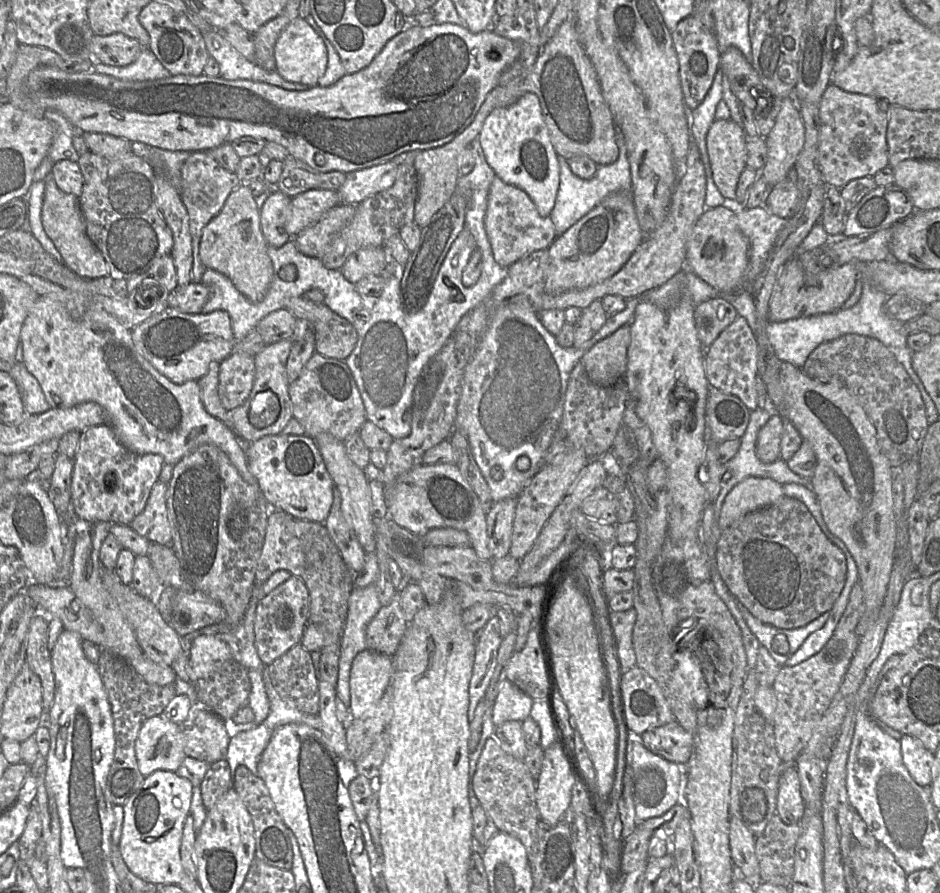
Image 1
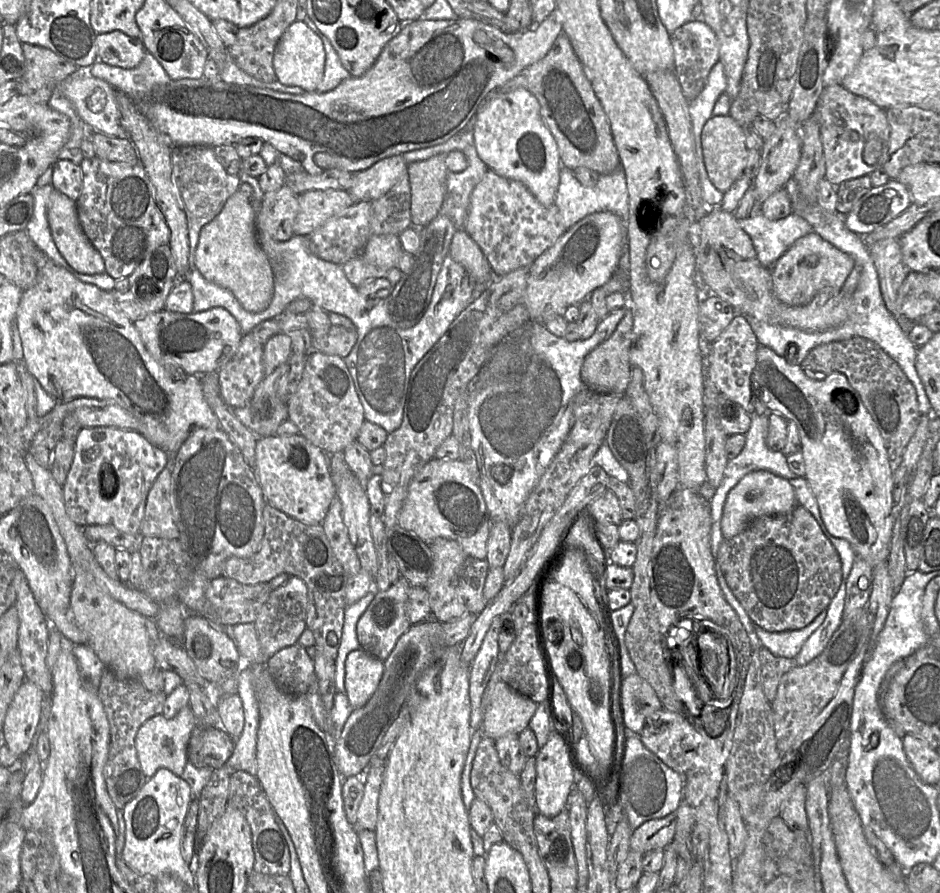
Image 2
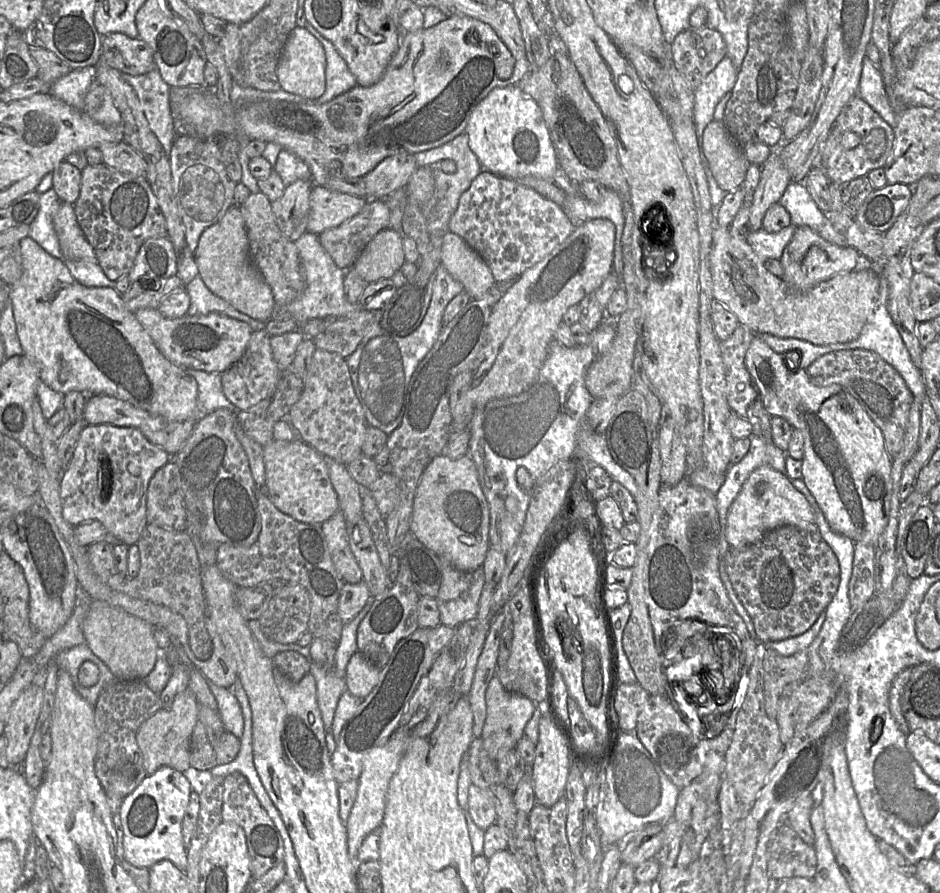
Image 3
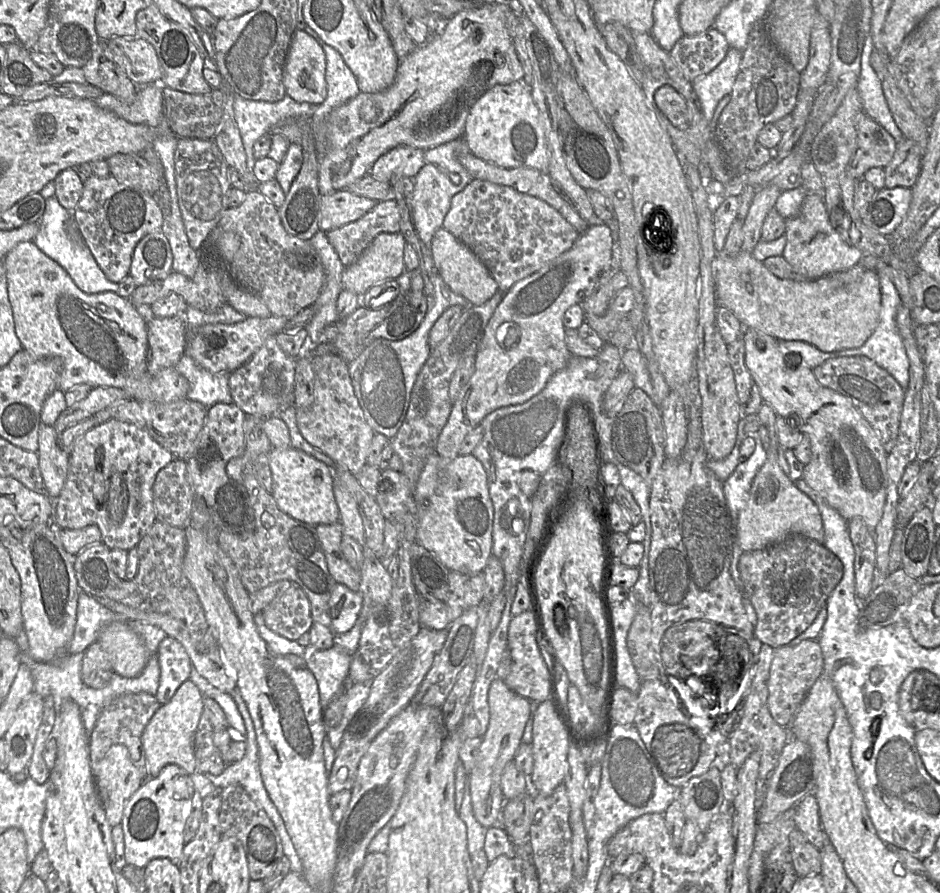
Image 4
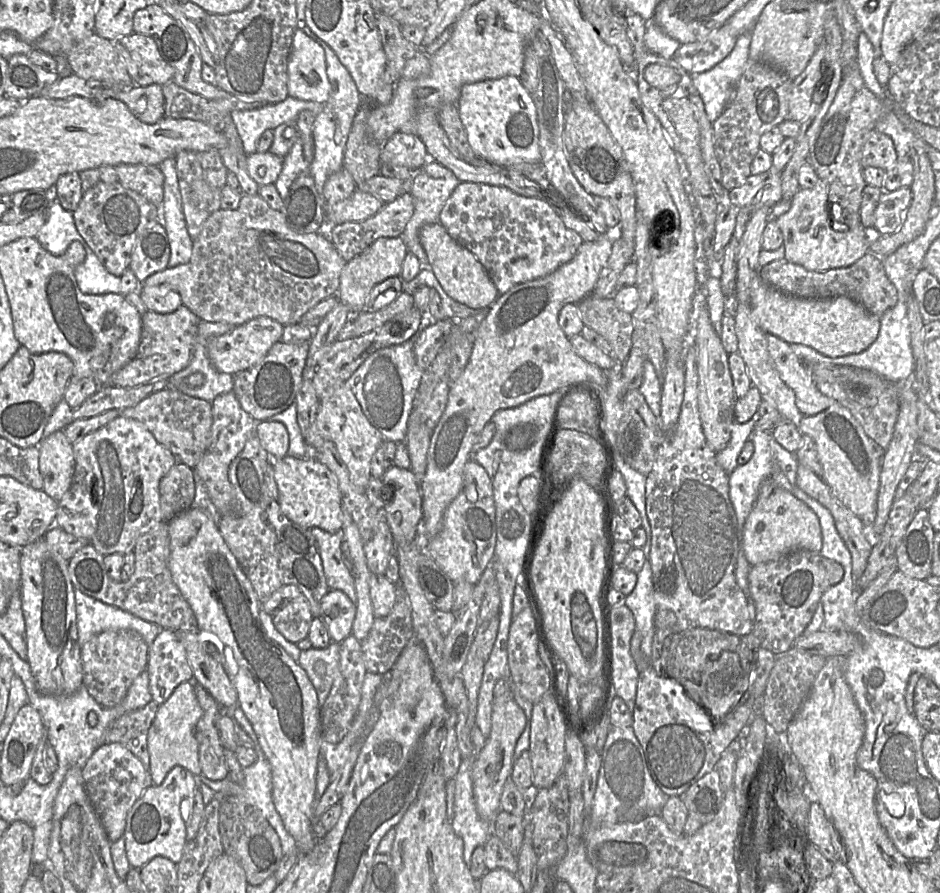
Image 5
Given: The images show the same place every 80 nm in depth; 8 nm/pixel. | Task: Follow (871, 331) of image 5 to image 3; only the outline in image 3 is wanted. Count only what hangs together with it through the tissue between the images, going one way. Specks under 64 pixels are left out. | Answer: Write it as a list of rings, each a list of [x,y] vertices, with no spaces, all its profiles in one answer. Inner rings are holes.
[[[714,224],[710,270],[714,299],[730,309],[739,323],[748,326],[755,334],[772,334],[781,338],[798,338],[816,345],[846,343],[858,338],[867,321],[873,316],[879,299],[879,273],[870,268],[837,274],[806,291],[790,288],[782,278],[775,276],[764,266],[749,245],[746,237],[735,237],[729,227]]]

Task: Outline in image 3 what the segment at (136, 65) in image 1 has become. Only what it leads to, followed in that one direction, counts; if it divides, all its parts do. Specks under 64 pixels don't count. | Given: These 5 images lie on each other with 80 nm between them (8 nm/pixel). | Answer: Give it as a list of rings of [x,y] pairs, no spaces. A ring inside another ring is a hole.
[[[156,67],[140,76],[125,73],[121,73],[121,76],[136,92],[150,129],[165,152],[170,155],[173,143],[178,136],[170,110],[171,87],[162,79]]]

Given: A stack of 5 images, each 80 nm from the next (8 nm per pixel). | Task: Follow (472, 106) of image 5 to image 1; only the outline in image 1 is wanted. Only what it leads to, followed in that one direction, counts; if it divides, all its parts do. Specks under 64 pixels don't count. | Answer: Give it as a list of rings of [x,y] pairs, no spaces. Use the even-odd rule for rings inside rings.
[[[526,93],[510,106],[491,111],[485,118],[477,139],[495,176],[525,191],[538,213],[548,217],[559,188],[560,167],[537,96]]]

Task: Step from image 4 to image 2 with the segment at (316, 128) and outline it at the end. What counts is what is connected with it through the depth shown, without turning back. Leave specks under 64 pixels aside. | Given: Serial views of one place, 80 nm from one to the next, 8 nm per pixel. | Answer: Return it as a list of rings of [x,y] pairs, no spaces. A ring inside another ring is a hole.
[[[306,16],[304,22],[320,38],[325,51],[324,74],[317,91],[319,93],[331,91],[341,82],[351,77],[351,75],[343,67],[338,54],[332,47],[329,40],[319,31],[313,21]]]

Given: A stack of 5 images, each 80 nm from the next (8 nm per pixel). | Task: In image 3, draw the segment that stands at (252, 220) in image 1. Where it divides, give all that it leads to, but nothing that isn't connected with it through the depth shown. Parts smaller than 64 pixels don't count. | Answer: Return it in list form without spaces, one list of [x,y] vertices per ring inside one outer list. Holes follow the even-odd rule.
[[[232,205],[221,220],[204,230],[194,259],[199,275],[214,295],[255,320],[270,320],[276,306],[273,293],[251,261],[245,221],[238,205]]]

